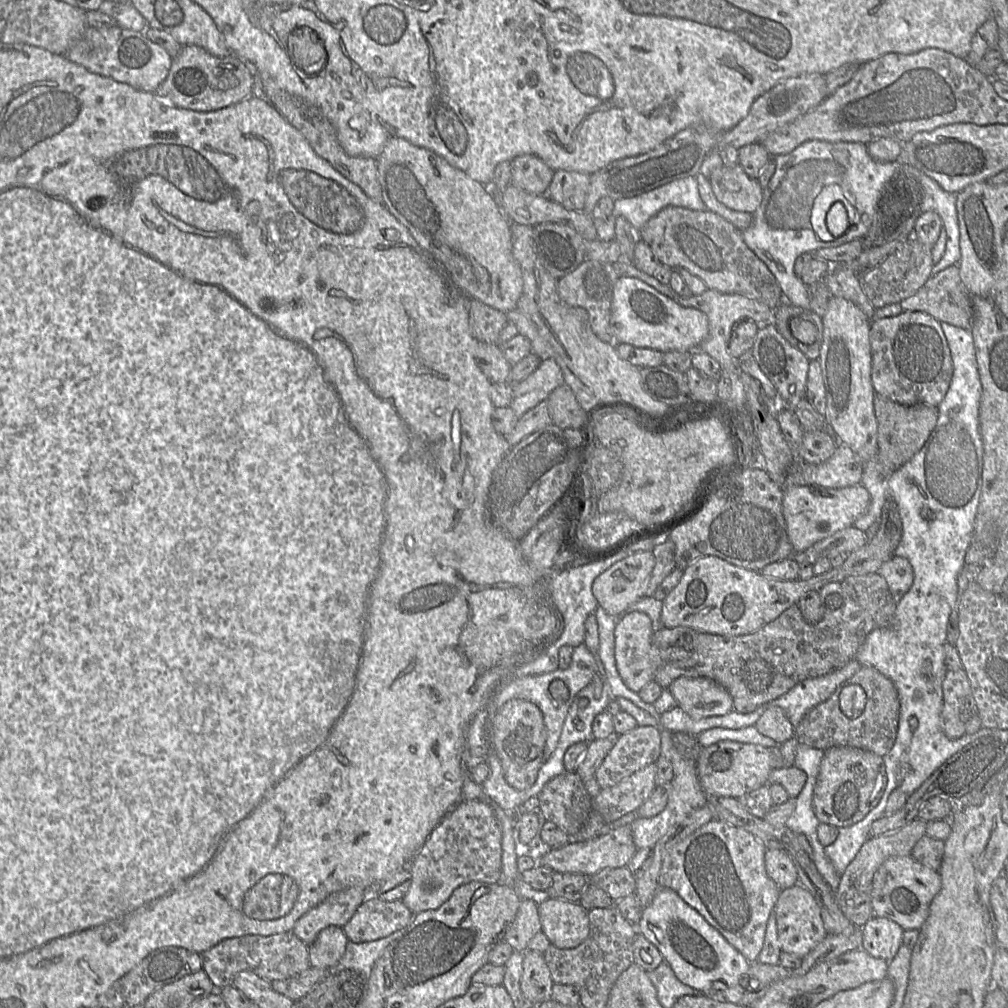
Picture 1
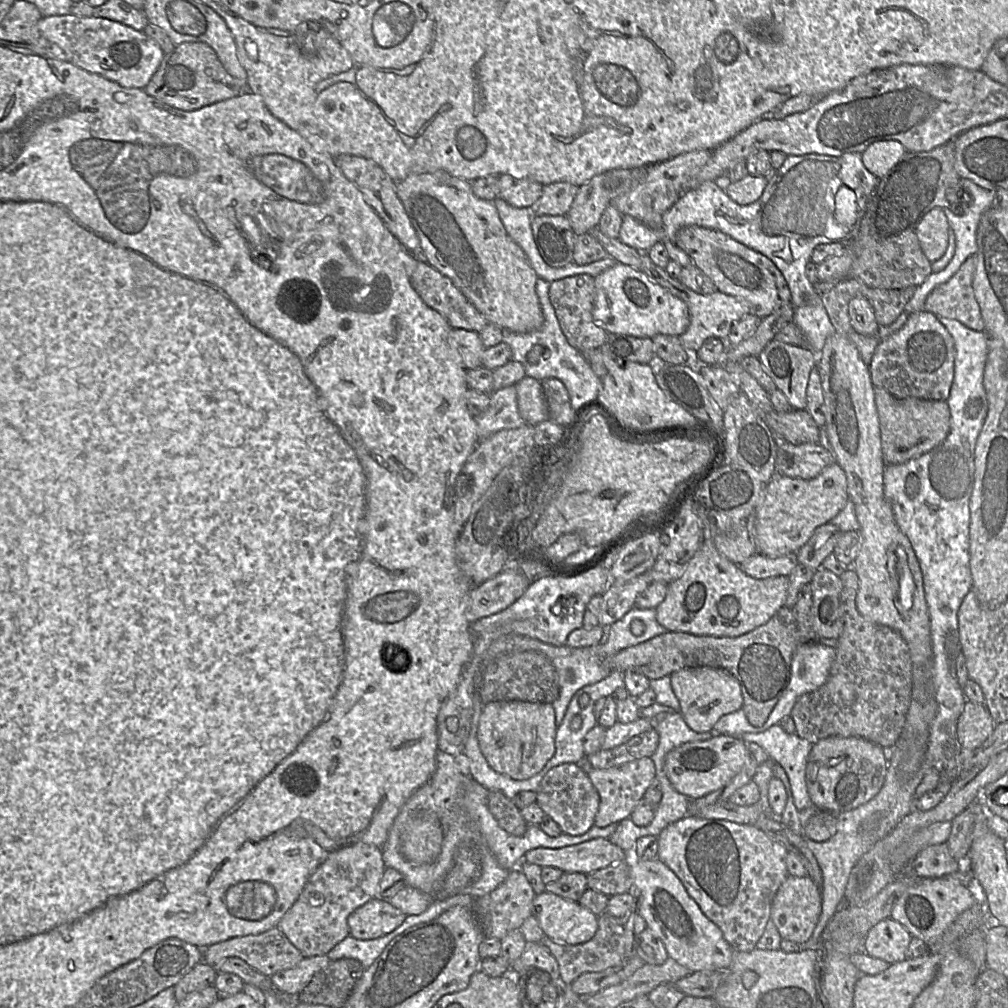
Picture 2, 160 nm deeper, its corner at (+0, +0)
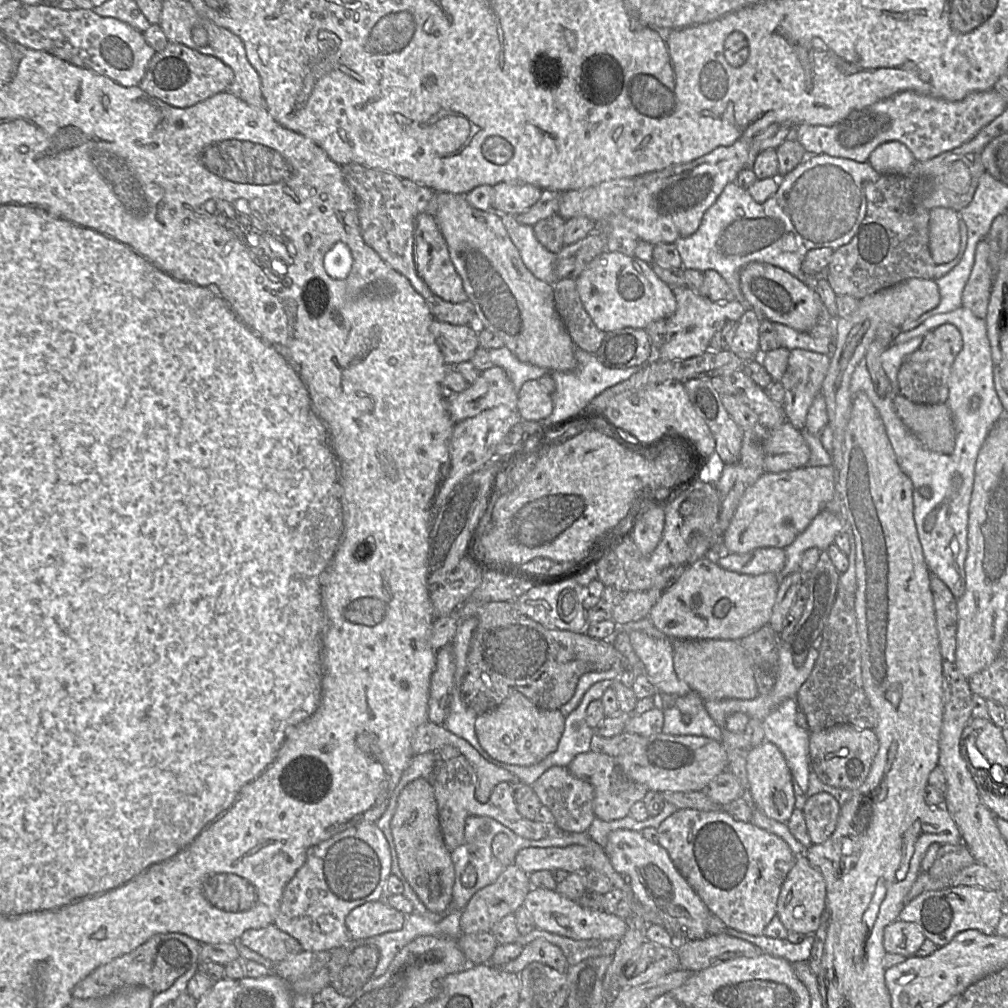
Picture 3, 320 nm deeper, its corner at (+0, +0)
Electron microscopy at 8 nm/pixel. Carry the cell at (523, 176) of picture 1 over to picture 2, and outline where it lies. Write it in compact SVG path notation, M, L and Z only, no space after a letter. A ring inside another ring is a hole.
M505 173L499 176L499 197L519 208L532 208L541 197L544 185L528 178Z

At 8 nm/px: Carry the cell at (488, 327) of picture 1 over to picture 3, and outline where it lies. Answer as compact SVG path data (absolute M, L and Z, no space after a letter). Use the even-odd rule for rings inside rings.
M348 163L341 165L341 170L358 203L358 217L365 243L386 263L407 278L413 289L428 305L433 319L452 325L477 324L473 310L467 302L452 303L436 296L416 270L413 252L416 217L420 213L428 213L427 209L436 192L379 168Z

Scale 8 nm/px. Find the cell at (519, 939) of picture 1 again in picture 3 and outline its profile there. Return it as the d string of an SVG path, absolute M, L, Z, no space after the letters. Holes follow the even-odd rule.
M515 864L509 866L494 883L480 889L469 900L461 914L460 927L462 933L490 932L491 928L503 917L514 914L519 907L523 906L531 888L529 874Z

